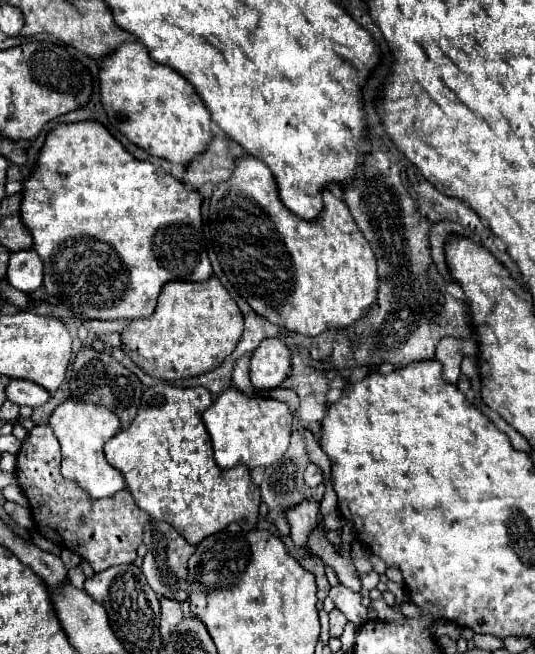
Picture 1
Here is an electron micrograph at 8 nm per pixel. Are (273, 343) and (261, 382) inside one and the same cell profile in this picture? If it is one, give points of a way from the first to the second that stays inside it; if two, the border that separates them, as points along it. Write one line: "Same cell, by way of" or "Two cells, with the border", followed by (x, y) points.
Same cell, by way of (276, 361), (280, 364), (278, 376)

